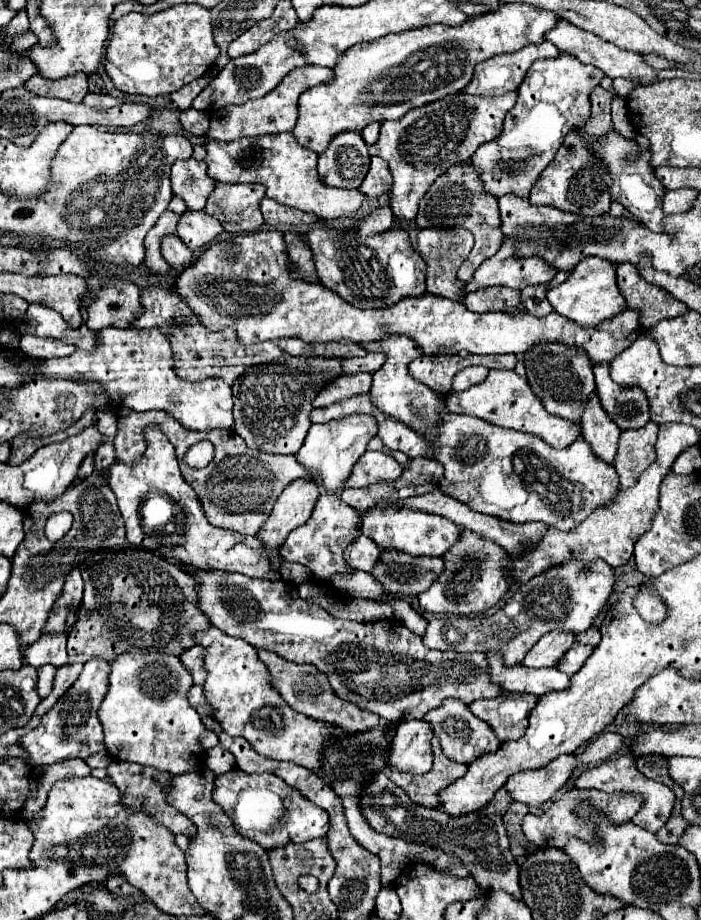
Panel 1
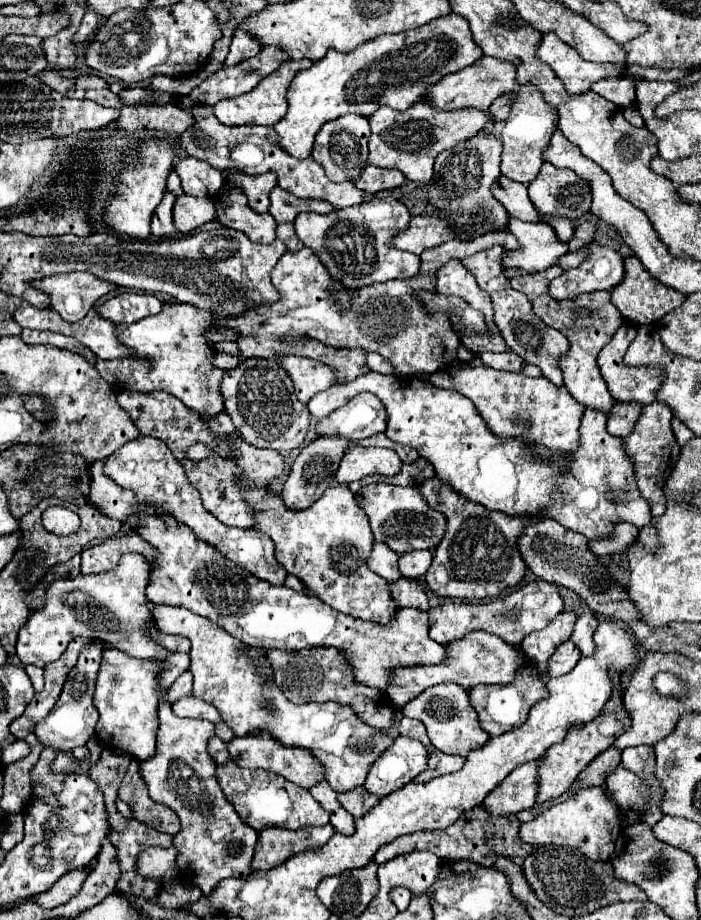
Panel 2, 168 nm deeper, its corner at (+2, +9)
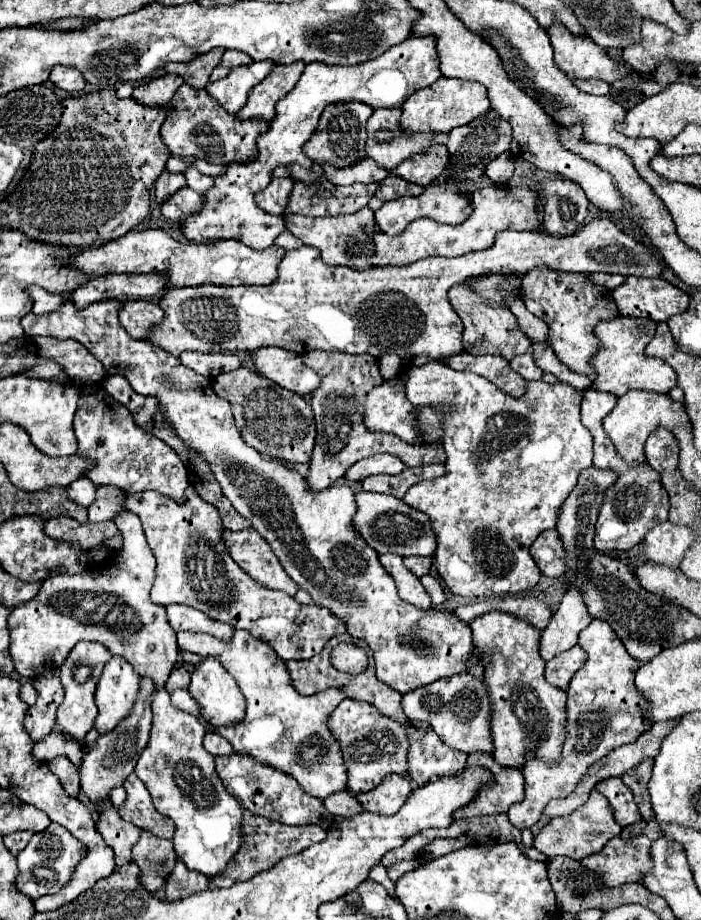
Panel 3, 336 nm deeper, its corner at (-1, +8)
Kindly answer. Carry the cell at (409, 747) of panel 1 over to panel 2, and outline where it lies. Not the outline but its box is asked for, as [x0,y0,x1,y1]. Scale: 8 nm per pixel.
[366,736,428,796]

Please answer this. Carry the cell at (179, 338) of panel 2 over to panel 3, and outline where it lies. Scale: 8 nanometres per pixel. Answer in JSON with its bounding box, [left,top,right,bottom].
[149,219,663,365]

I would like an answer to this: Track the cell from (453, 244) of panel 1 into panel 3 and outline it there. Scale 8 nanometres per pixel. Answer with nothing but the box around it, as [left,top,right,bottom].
[449,279,531,359]

